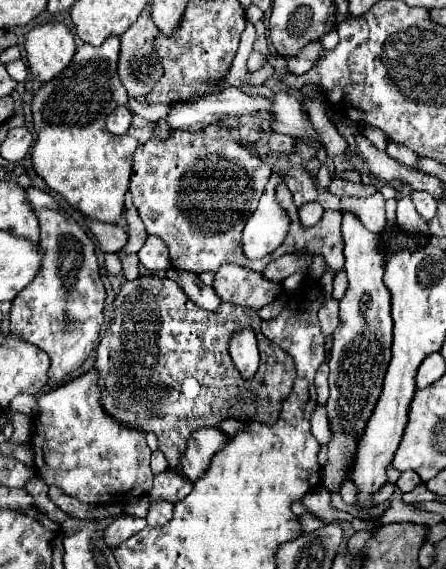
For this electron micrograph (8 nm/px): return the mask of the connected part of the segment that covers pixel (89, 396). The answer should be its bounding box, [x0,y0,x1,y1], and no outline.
[33,371,151,505]

